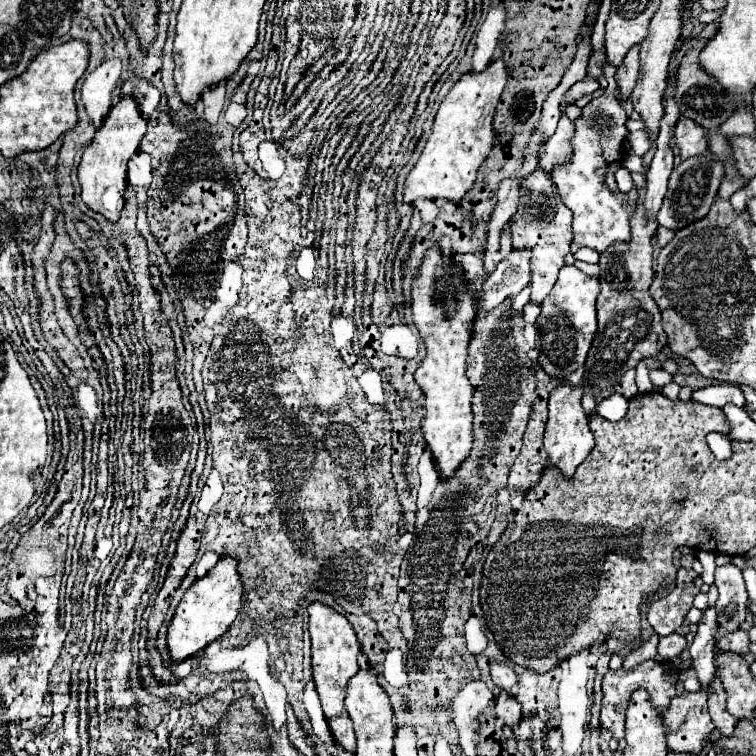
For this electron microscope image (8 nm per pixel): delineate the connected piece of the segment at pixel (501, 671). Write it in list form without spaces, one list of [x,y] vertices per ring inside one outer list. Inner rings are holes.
[[[503,662],[491,666],[491,678],[493,678],[495,686],[501,688],[501,690],[505,690],[505,692],[511,692],[511,688],[517,684],[515,672],[507,664],[503,664]]]

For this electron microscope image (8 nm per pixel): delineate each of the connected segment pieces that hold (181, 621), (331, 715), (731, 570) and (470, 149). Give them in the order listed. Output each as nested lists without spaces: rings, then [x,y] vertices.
[[[225,556],[217,562],[209,574],[199,578],[185,594],[181,604],[177,606],[177,612],[169,624],[169,636],[167,636],[167,646],[169,646],[169,660],[185,660],[199,650],[203,650],[207,644],[211,644],[215,638],[223,636],[227,628],[233,624],[237,614],[241,612],[243,606],[243,578],[237,570],[239,562],[231,556]]]
[[[313,602],[307,608],[309,612],[309,634],[311,634],[311,652],[313,652],[313,680],[321,698],[325,720],[335,736],[335,740],[349,752],[355,752],[355,732],[353,724],[349,720],[349,714],[345,712],[343,700],[345,700],[345,684],[351,676],[357,674],[359,662],[359,642],[357,636],[347,622],[345,616],[335,612],[331,606],[325,606],[321,602]]]
[[[735,564],[717,566],[715,586],[719,588],[717,622],[725,632],[735,632],[747,616],[747,590],[741,576],[741,568]]]
[[[503,60],[491,62],[479,74],[461,76],[447,96],[441,100],[437,116],[431,126],[429,140],[411,168],[403,184],[403,200],[413,204],[419,198],[429,200],[461,200],[463,194],[473,186],[477,168],[487,158],[493,146],[493,114],[499,102],[499,96],[505,88],[507,70]]]

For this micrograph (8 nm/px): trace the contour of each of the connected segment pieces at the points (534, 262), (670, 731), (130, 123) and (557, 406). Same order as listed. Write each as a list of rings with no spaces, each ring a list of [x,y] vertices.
[[[537,166],[529,176],[521,180],[517,212],[511,216],[507,226],[509,226],[513,248],[531,252],[531,284],[529,284],[531,298],[529,302],[541,304],[545,296],[549,294],[549,290],[553,288],[557,274],[563,266],[563,258],[569,252],[569,246],[573,240],[571,212],[563,204],[551,176],[541,166]]]
[[[707,692],[679,694],[663,714],[663,724],[667,728],[665,740],[669,750],[699,754],[715,728],[707,712]]]
[[[123,96],[109,114],[103,118],[103,124],[95,132],[91,146],[85,148],[83,160],[79,164],[79,182],[83,202],[103,214],[109,222],[117,222],[123,210],[123,192],[127,184],[127,162],[139,150],[139,142],[147,132],[147,122],[141,118],[137,100],[133,96]]]
[[[561,384],[549,396],[549,420],[545,426],[543,444],[549,454],[551,466],[559,468],[565,478],[573,478],[577,466],[587,458],[593,448],[593,434],[589,430],[589,420],[581,408],[581,386]]]

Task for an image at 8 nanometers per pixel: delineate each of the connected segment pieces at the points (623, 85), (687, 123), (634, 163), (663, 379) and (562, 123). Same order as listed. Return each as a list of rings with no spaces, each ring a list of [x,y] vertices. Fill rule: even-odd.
[[[633,46],[621,66],[617,68],[617,74],[615,74],[615,80],[617,80],[617,86],[621,90],[621,100],[627,100],[631,96],[631,90],[633,90],[633,84],[637,80],[637,66],[639,66],[639,48]]]
[[[681,116],[677,122],[675,144],[679,148],[681,160],[687,160],[691,156],[701,156],[707,152],[707,140],[703,128],[699,124],[693,124],[693,120],[685,120],[685,116]]]
[[[628,155],[624,158],[622,165],[626,167],[630,172],[637,172],[641,174],[646,173],[642,157],[637,155]]]
[[[657,368],[657,370],[649,370],[649,378],[651,378],[651,384],[657,386],[657,388],[661,388],[661,386],[673,382],[673,376],[671,376],[669,372],[661,370],[661,368]]]
[[[561,114],[555,134],[547,140],[547,144],[541,150],[541,166],[547,172],[551,172],[559,162],[571,156],[573,148],[569,148],[569,136],[573,136],[573,122],[567,118],[567,114]]]

